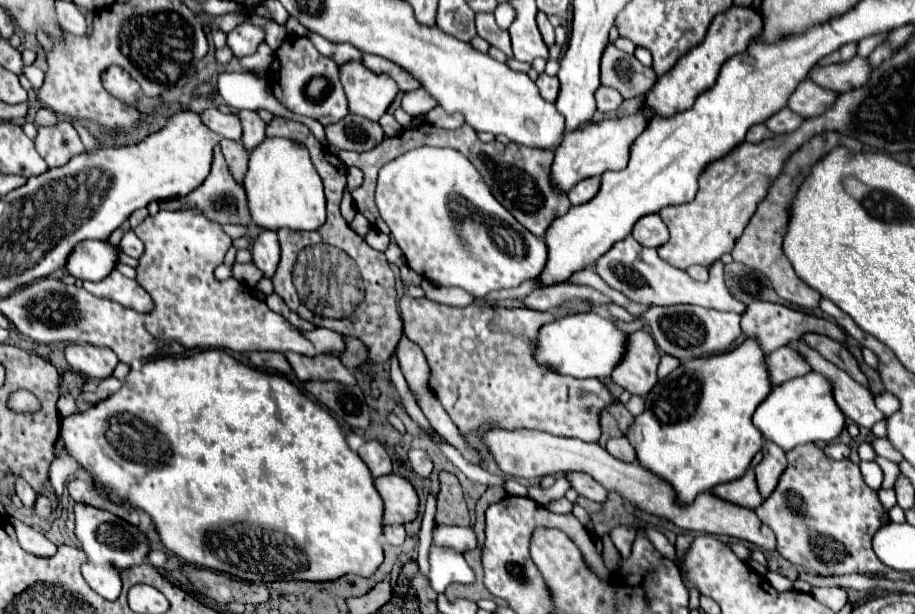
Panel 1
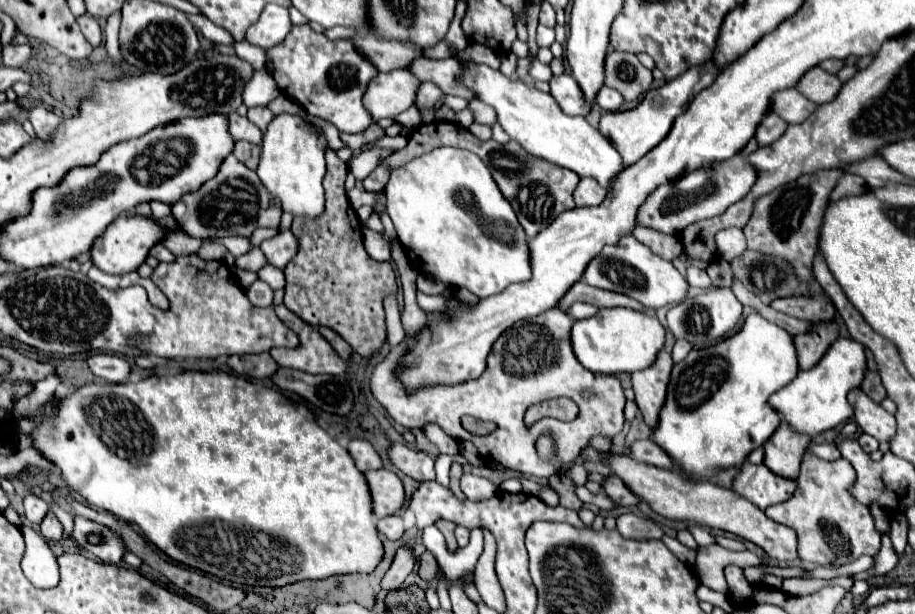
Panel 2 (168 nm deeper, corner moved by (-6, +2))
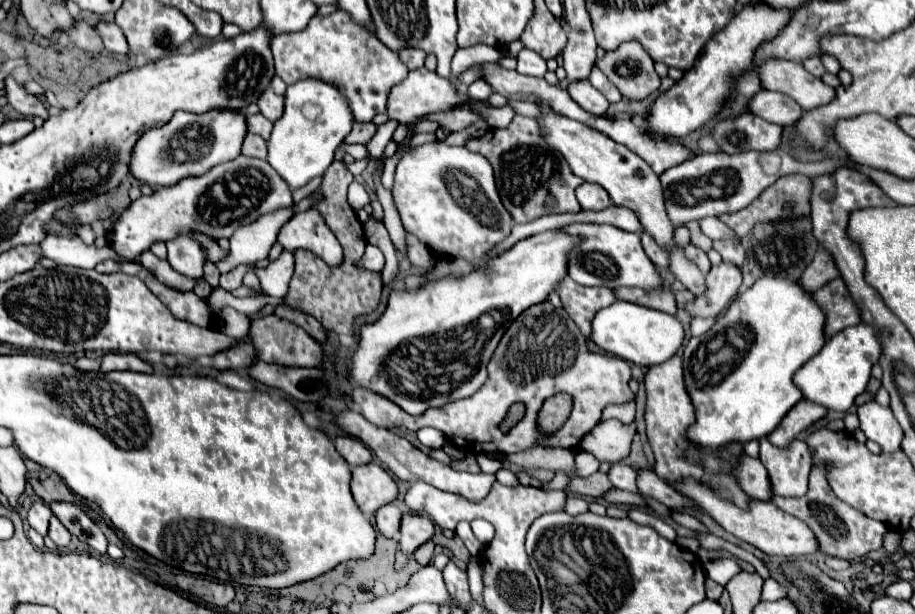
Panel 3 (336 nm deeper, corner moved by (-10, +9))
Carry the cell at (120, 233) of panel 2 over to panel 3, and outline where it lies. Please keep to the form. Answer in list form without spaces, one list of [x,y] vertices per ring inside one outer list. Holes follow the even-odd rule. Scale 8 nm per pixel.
[[[238,156],[232,162],[218,164],[202,176],[190,176],[170,188],[160,188],[150,196],[140,196],[118,218],[110,232],[112,248],[124,258],[138,258],[154,242],[166,242],[178,234],[190,236],[192,230],[212,236],[214,240],[230,238],[234,230],[258,220],[266,212],[292,204],[290,186],[280,174],[260,158]]]

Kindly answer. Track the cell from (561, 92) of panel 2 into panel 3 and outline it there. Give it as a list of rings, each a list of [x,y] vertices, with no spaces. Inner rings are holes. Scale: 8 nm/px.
[[[580,80],[580,82],[570,82],[568,86],[570,96],[590,114],[596,116],[604,116],[608,110],[608,100],[588,82],[588,80]]]

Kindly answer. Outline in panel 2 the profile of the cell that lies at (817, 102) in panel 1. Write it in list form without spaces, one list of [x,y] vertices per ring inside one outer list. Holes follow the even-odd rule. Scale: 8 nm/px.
[[[794,87],[792,89],[782,89],[780,93],[776,93],[776,97],[772,101],[772,111],[778,113],[788,123],[802,123],[816,109],[818,109],[818,105],[808,101],[808,97],[804,97]]]

